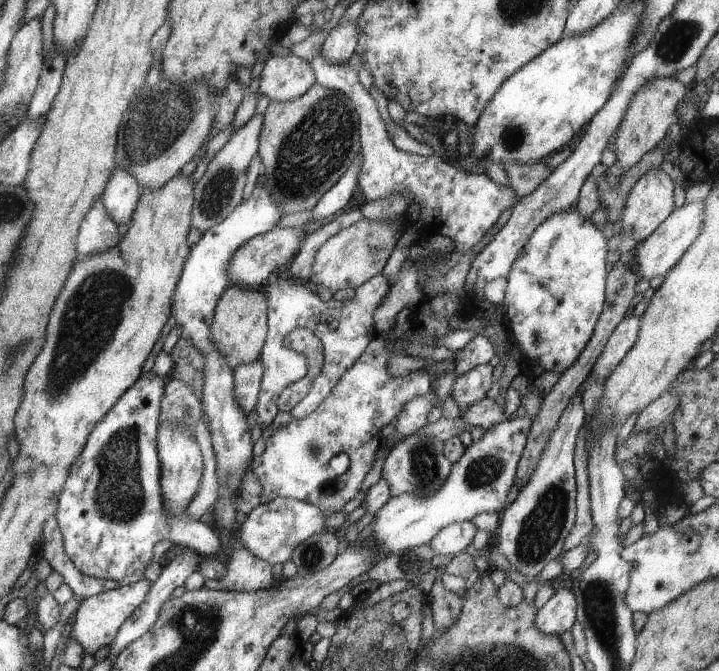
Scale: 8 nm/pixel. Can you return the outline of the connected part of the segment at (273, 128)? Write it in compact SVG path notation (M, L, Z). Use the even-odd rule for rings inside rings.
M314 84L306 94L290 102L269 102L264 112L263 132L260 134L258 156L264 164L264 188L268 188L270 198L282 208L282 214L312 210L320 198L344 176L348 166L360 154L359 114L352 100L341 92Z

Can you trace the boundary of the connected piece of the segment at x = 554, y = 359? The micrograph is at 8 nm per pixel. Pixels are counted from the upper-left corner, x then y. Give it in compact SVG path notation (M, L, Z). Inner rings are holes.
M576 209L552 214L535 230L526 248L512 265L503 300L503 306L507 308L504 315L510 322L512 336L523 361L536 362L544 372L562 374L579 360L580 354L587 348L588 341L595 333L596 325L603 316L604 305L607 302L607 298L604 298L606 274L608 274L606 254L608 246L604 234L590 220L582 218Z

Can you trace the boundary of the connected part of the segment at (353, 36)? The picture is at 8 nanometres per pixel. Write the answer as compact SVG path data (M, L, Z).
M356 20L342 22L340 26L332 28L332 32L322 44L322 52L319 55L332 64L346 64L356 50L358 38Z

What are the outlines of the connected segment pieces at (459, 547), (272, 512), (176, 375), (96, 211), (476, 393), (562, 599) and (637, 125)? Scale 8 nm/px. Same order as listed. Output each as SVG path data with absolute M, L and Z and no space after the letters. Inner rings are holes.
M470 521L455 522L440 530L440 533L428 542L428 546L436 555L454 556L459 552L471 549L476 532L478 529Z
M276 497L274 501L260 503L252 512L240 521L241 541L256 558L274 564L284 564L294 556L296 546L302 544L312 534L323 532L326 528L326 516L320 507L286 497Z
M180 337L171 350L173 360L170 377L192 388L196 398L202 400L204 390L204 356L190 340Z
M101 200L88 211L78 236L78 254L90 257L104 254L119 243L118 223L106 212Z
M489 363L481 364L470 370L470 372L456 378L450 398L464 414L464 410L468 406L484 400L491 387L492 366Z
M556 589L535 617L535 625L544 634L560 634L576 622L576 599L570 589Z
M674 76L656 78L634 94L634 98L628 104L626 116L623 122L620 122L616 140L613 141L616 142L614 152L618 166L622 167L622 173L634 168L644 156L654 150L656 145L667 136L670 126L677 122L676 108L684 100L686 92L688 92L687 86Z

